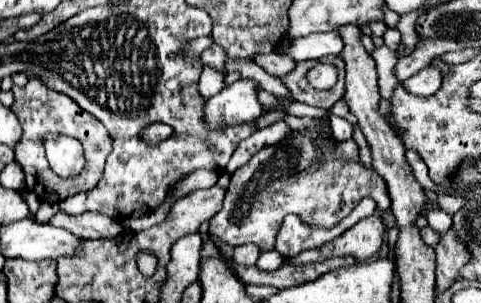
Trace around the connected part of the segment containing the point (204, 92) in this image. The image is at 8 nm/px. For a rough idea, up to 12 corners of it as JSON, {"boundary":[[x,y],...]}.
{"boundary":[[203,67],[199,95],[207,101],[223,87],[223,75]]}

